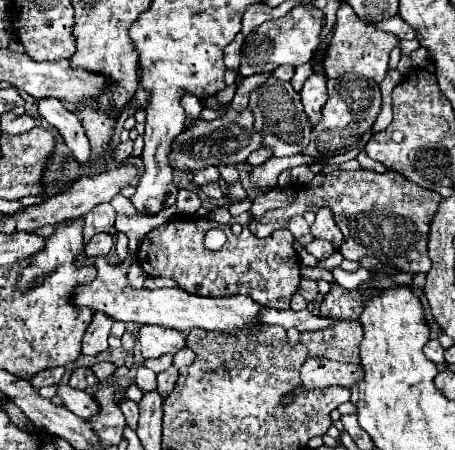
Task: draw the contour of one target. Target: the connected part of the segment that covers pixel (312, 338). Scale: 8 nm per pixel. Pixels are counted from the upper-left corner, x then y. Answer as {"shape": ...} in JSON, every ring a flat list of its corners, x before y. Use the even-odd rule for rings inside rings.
{"shape":[[343,320,333,328,317,332,301,332,301,342,305,344,309,356,351,364,359,364,361,340,363,340,363,326,355,320]]}

